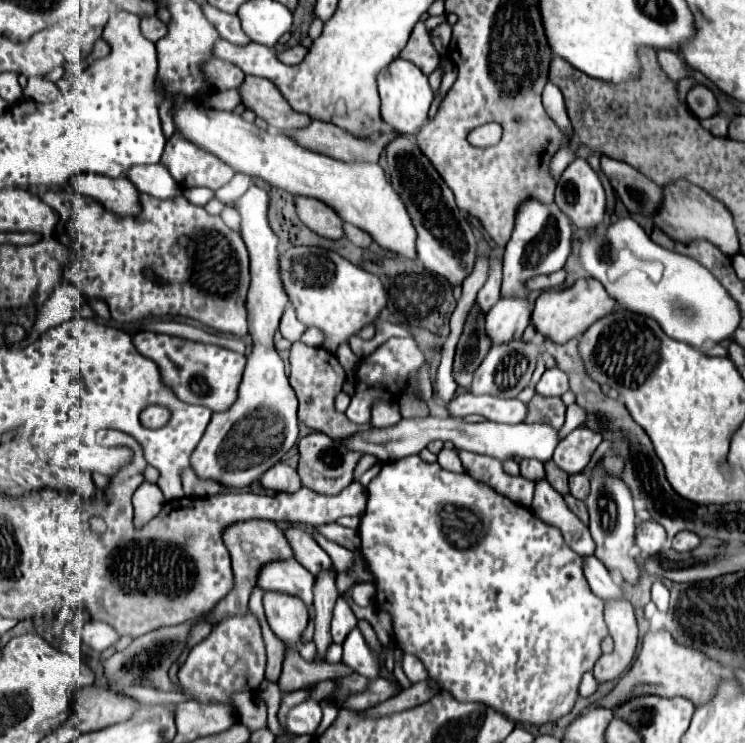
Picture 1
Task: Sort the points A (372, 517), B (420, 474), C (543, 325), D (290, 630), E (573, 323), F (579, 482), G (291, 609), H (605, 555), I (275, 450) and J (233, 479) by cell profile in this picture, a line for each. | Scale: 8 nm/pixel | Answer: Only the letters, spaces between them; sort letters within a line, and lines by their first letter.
A B
C E
D G
F
H
I J

